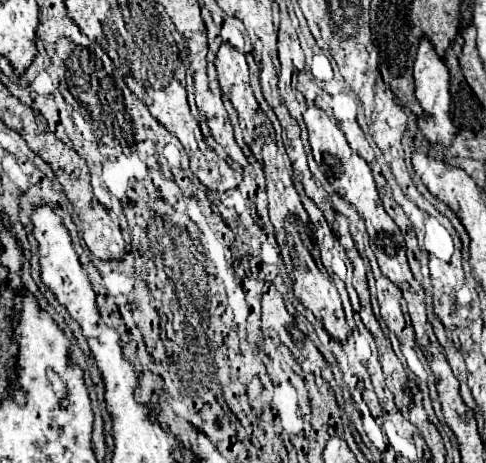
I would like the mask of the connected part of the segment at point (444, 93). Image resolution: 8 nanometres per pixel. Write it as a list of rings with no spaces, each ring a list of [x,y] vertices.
[[[420,36],[418,52],[414,60],[414,96],[420,102],[420,108],[424,114],[424,118],[416,118],[418,130],[422,132],[422,136],[430,144],[450,146],[456,136],[456,128],[450,120],[450,74],[444,60],[436,54],[432,42],[426,36]]]

